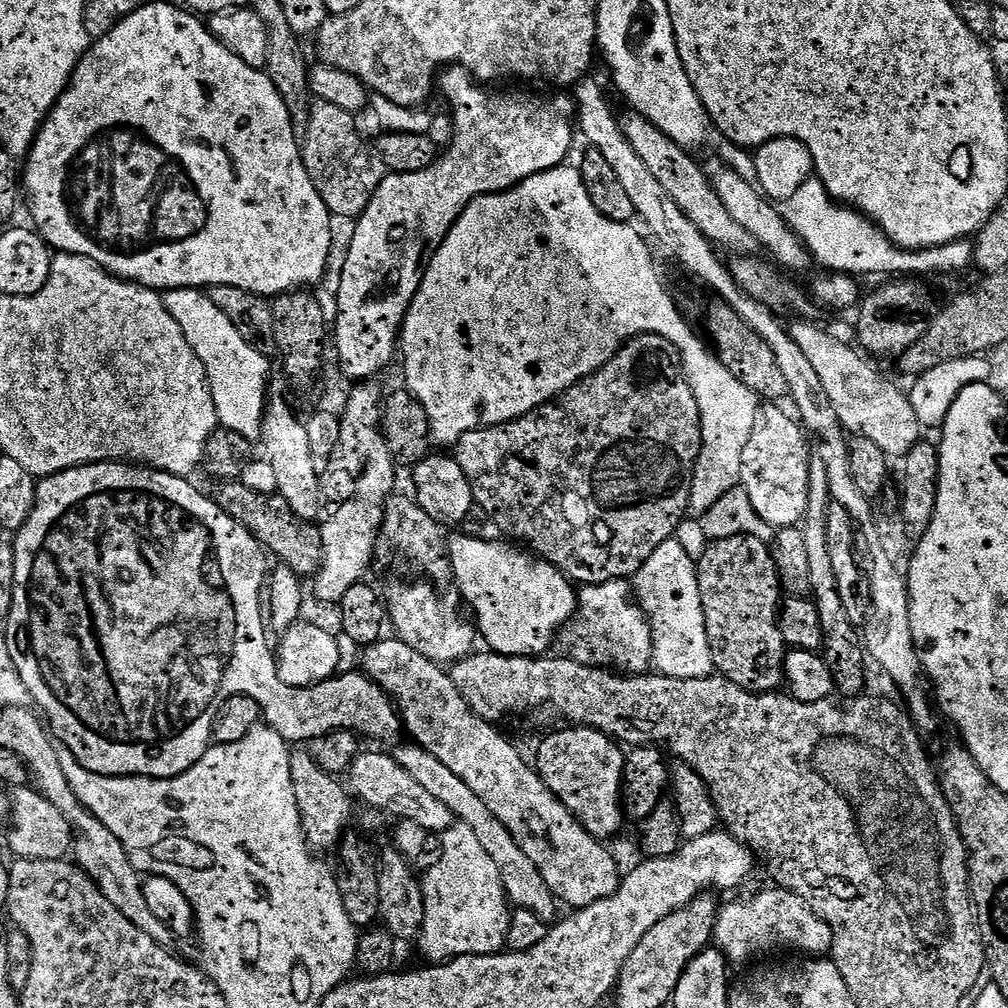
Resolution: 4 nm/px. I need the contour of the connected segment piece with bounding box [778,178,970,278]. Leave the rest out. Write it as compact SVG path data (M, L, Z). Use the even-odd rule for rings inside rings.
M819 178L808 180L794 194L794 198L786 198L779 201L778 207L782 218L802 238L802 242L812 252L812 259L817 265L821 264L821 269L831 270L832 272L842 272L851 274L857 278L863 276L882 276L887 277L890 274L915 274L917 277L926 278L930 272L958 272L970 266L970 244L967 239L955 240L952 244L941 244L937 248L899 248L899 246L887 236L876 225L876 221L869 220L862 212L850 208L839 200L833 200L832 195L826 190L826 186Z

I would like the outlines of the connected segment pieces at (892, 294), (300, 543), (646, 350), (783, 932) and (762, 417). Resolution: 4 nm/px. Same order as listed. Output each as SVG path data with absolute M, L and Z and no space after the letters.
M894 278L885 281L884 285L863 297L856 314L858 314L859 347L869 355L899 356L906 351L922 334L926 334L934 315L932 292L926 283L916 278Z
M226 480L215 485L214 499L219 508L236 521L256 539L260 547L281 563L289 565L301 578L315 577L323 562L322 538L320 529L313 521L298 518L290 510L290 502L277 493L259 493L240 480Z
M649 334L632 337L596 372L570 385L564 392L530 410L526 415L506 421L505 424L464 432L460 441L454 446L454 459L458 462L458 466L462 466L462 474L466 474L470 482L473 501L486 510L491 523L497 524L505 532L503 533L505 537L527 546L541 560L550 562L563 576L567 576L577 585L587 586L635 577L636 572L646 562L646 558L650 558L650 554L654 554L654 550L658 550L662 542L677 535L676 527L683 522L684 516L689 515L688 499L692 489L692 475L700 457L701 446L702 430L698 404L694 402L694 394L680 370L678 353L670 342L666 342L666 338Z
M779 886L771 887L749 900L725 903L720 909L714 940L733 965L775 948L793 948L796 954L824 954L831 949L832 931L828 923L820 920L816 911L798 898L798 894Z
M772 402L763 403L754 418L754 430L751 431L750 441L742 452L742 470L740 471L740 484L750 496L750 502L758 516L768 522L775 529L788 528L799 525L804 519L807 509L809 490L809 464L812 459L810 446L806 444L805 433L801 425L782 410L779 405Z

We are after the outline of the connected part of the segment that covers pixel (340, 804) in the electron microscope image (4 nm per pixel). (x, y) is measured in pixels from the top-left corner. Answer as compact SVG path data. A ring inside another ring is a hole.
M306 748L292 752L291 780L294 782L295 798L298 800L299 814L303 820L304 836L309 845L316 850L333 849L343 837L344 828L352 816L353 797L349 789L340 784L340 780L322 770ZM344 830L344 831L343 831Z

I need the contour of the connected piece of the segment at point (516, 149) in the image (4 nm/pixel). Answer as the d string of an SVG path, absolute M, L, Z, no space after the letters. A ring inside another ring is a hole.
M449 65L439 73L438 88L449 98L452 106L454 136L450 146L426 170L400 175L387 173L386 178L373 187L366 210L357 217L354 232L348 240L348 244L356 244L356 252L372 252L372 256L352 256L352 260L356 260L356 268L364 268L364 272L356 272L356 268L340 268L338 274L364 276L364 284L376 292L376 300L396 300L396 304L400 304L400 312L405 313L414 297L408 296L408 288L396 296L396 288L388 288L388 284L412 284L412 280L408 280L412 272L424 273L427 265L412 264L412 260L416 260L420 252L435 253L462 210L474 198L505 192L536 173L563 165L572 146L572 132L574 136L575 101L569 95L556 94L560 96L544 98L524 92L496 94L476 83L471 73L460 65Z

